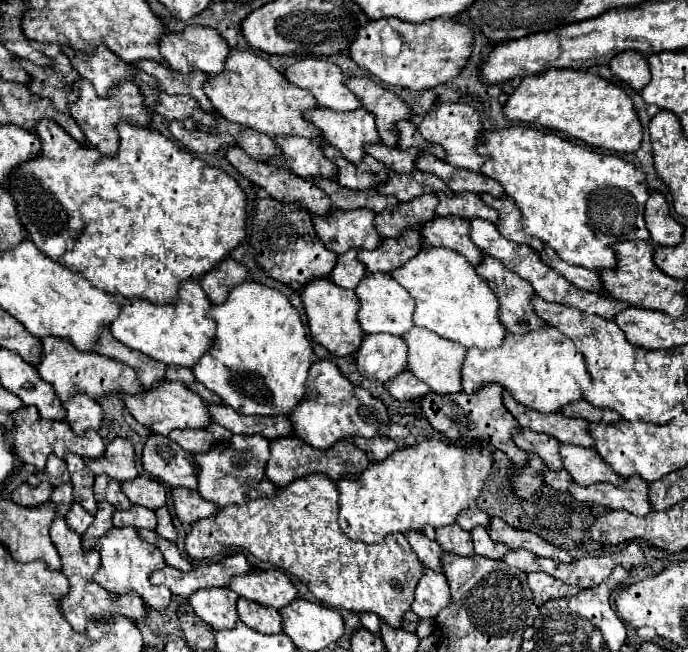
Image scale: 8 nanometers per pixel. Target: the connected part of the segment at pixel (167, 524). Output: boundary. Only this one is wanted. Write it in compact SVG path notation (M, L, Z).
M166 506L158 508L158 510L156 510L156 516L158 516L158 526L156 526L156 532L158 532L162 538L166 538L166 540L176 542L178 532L176 532L176 528L174 528L174 524L172 524L172 516L170 516L168 508L166 508Z

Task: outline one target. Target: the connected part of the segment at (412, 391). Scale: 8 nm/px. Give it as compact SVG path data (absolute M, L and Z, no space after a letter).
M402 372L388 384L388 392L396 400L420 400L430 392L430 388L416 376L412 376L412 372Z

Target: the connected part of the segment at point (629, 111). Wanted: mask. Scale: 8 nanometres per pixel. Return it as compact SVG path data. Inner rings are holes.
M550 70L538 76L528 76L508 96L502 112L508 120L540 124L610 152L636 152L642 142L642 126L632 100L620 86L590 72Z

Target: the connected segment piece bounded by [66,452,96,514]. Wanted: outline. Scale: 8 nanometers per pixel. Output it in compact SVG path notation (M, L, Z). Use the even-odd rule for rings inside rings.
M68 452L68 456L66 456L66 464L68 464L68 472L72 476L74 500L90 514L96 514L96 500L92 494L94 474L84 466L84 460L72 452Z

